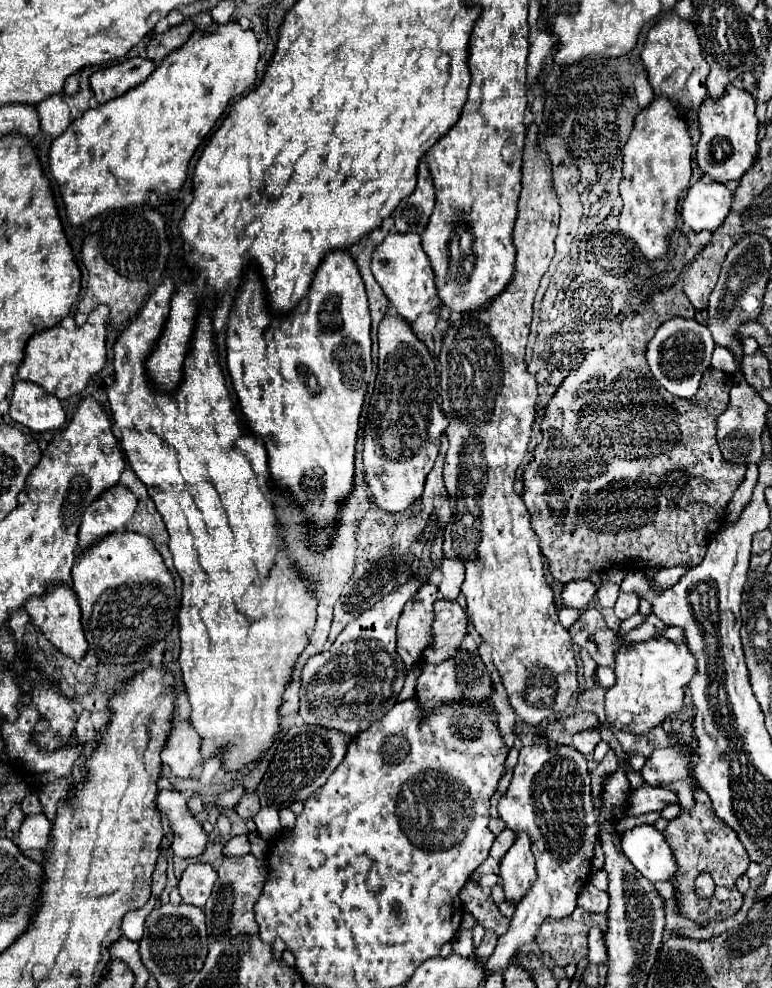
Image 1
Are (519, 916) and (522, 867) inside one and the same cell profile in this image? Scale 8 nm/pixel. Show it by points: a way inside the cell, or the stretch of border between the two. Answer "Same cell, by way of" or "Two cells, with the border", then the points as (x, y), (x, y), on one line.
Two cells, with the border (515, 905), (524, 898), (526, 892), (532, 887), (537, 878), (535, 858), (531, 849), (532, 841), (528, 834), (517, 832)

